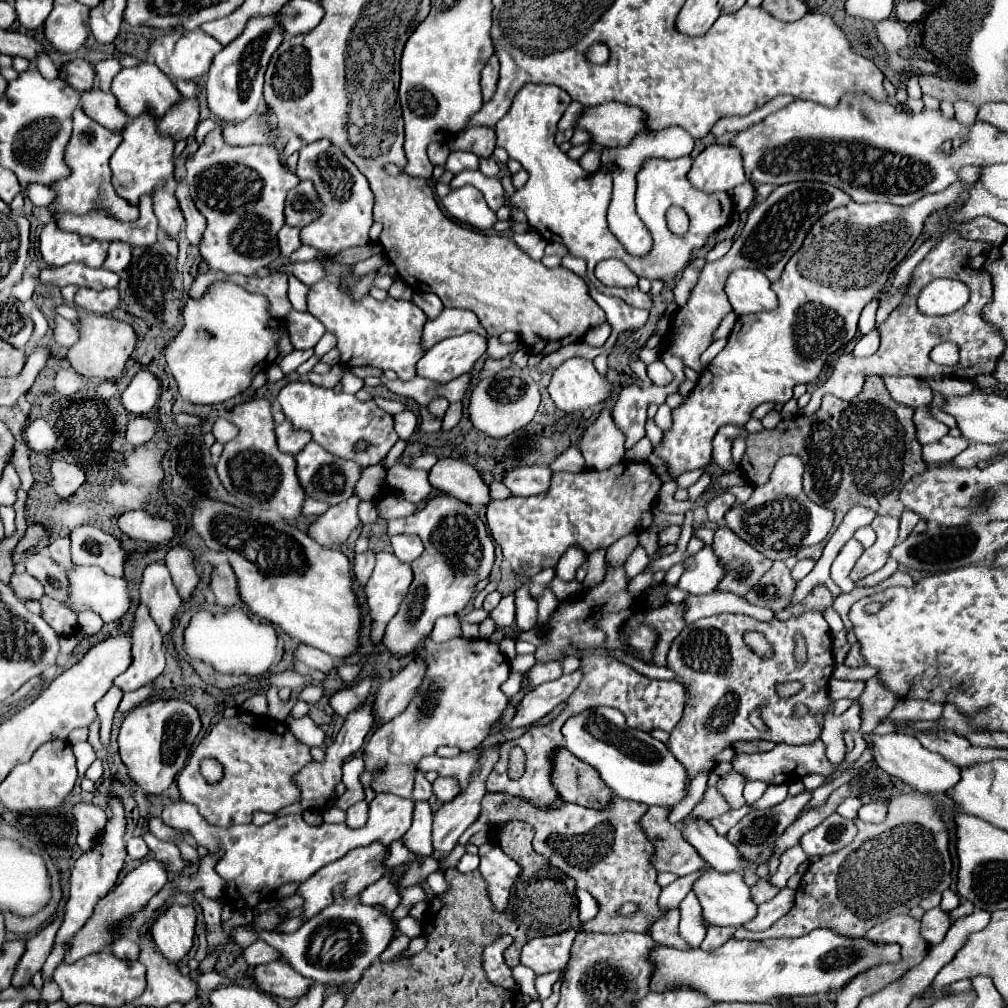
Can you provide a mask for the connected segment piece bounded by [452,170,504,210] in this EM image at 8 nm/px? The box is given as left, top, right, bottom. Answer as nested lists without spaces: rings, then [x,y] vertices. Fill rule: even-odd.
[[[476,170],[476,172],[460,172],[452,180],[452,188],[460,188],[466,184],[476,186],[484,194],[484,198],[492,210],[498,210],[504,204],[504,192],[502,192],[502,184],[498,178],[488,178]]]

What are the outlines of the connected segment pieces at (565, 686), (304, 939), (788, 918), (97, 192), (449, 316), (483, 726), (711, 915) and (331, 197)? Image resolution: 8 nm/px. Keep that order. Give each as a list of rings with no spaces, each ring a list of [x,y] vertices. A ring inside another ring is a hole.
[[[578,668],[572,674],[562,674],[558,680],[540,684],[536,690],[524,696],[524,700],[516,710],[516,716],[504,726],[504,730],[524,728],[534,724],[536,720],[552,712],[560,702],[566,702],[568,696],[578,688],[580,680],[582,680],[582,668]]]
[[[336,888],[336,900],[332,906],[316,914],[310,922],[306,922],[300,930],[293,933],[271,933],[249,931],[244,927],[233,930],[231,939],[242,949],[247,948],[257,940],[266,940],[270,946],[274,946],[282,956],[306,978],[312,978],[318,984],[326,986],[344,986],[354,984],[360,980],[362,972],[384,952],[388,942],[394,938],[396,924],[388,914],[384,914],[380,908],[360,906],[358,898],[344,900],[338,894],[340,888]]]
[[[904,794],[894,798],[888,806],[888,816],[880,824],[866,824],[860,818],[854,818],[858,828],[856,840],[848,844],[848,848],[822,856],[820,860],[812,862],[808,872],[804,874],[798,890],[796,890],[796,912],[784,914],[776,924],[772,924],[764,932],[750,932],[738,928],[734,932],[736,940],[764,940],[764,938],[794,938],[808,934],[816,928],[832,928],[840,932],[840,936],[860,938],[872,926],[884,922],[890,916],[906,914],[914,906],[920,904],[932,892],[944,892],[950,886],[950,872],[952,860],[948,854],[948,830],[946,824],[940,820],[938,812],[934,810],[934,802],[924,794]]]
[[[82,108],[74,110],[74,132],[72,138],[66,146],[64,152],[64,162],[68,164],[68,168],[72,170],[70,176],[56,180],[54,184],[50,184],[52,190],[56,190],[56,198],[54,202],[48,206],[48,212],[52,218],[58,216],[58,212],[72,212],[72,214],[84,214],[84,212],[104,212],[106,216],[118,218],[122,222],[134,222],[138,218],[138,210],[136,206],[130,206],[126,200],[122,200],[110,182],[110,168],[108,168],[108,160],[114,154],[114,150],[118,148],[122,136],[114,134],[112,130],[96,124],[92,118],[88,118]]]
[[[444,308],[436,320],[426,322],[422,334],[422,350],[432,348],[432,344],[438,344],[444,338],[458,336],[464,332],[478,332],[480,336],[486,336],[486,330],[480,326],[478,318],[472,312]]]
[[[428,638],[424,640],[424,648],[418,650],[418,656],[426,660],[428,672],[414,700],[400,716],[374,730],[362,756],[366,770],[384,770],[372,788],[400,798],[412,796],[416,774],[413,767],[423,757],[435,754],[438,746],[458,746],[462,752],[476,748],[488,736],[490,726],[500,718],[500,712],[504,712],[510,702],[500,690],[502,682],[510,674],[510,664],[496,644],[466,638],[436,644]]]
[[[704,868],[700,878],[692,884],[696,898],[704,910],[704,918],[712,926],[742,926],[756,916],[756,904],[750,898],[750,888],[744,884],[740,872],[716,872],[714,868]]]
[[[318,140],[314,144],[306,144],[302,146],[300,150],[300,158],[298,158],[298,170],[296,170],[296,176],[300,180],[312,180],[318,196],[320,196],[320,202],[324,204],[324,208],[320,208],[320,216],[304,226],[300,230],[300,240],[302,244],[308,244],[308,246],[314,246],[318,248],[320,252],[324,252],[326,256],[336,256],[338,252],[346,250],[346,248],[354,248],[354,246],[368,246],[370,244],[370,238],[368,238],[368,230],[370,226],[374,224],[372,220],[372,204],[374,204],[374,196],[372,196],[372,190],[368,186],[368,180],[360,174],[360,170],[336,148],[332,146],[328,140]]]

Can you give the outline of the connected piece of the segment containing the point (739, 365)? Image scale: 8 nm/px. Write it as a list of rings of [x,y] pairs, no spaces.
[[[956,182],[948,190],[924,196],[910,206],[850,202],[848,206],[836,208],[822,216],[818,224],[812,226],[812,232],[806,236],[804,248],[800,248],[798,254],[790,258],[780,280],[774,282],[778,308],[770,312],[740,316],[736,320],[734,332],[728,338],[728,346],[712,360],[712,364],[706,368],[708,372],[700,374],[694,390],[688,394],[684,404],[672,410],[672,428],[664,432],[662,442],[654,446],[654,454],[664,460],[670,478],[676,480],[680,474],[696,468],[706,468],[712,462],[712,436],[722,424],[746,424],[752,410],[762,402],[786,404],[792,398],[792,388],[796,384],[814,382],[820,376],[826,358],[854,338],[860,312],[864,310],[868,300],[874,300],[886,288],[890,272],[906,258],[912,244],[920,236],[926,218],[934,212],[952,208],[960,194],[968,192],[970,188],[972,184]]]

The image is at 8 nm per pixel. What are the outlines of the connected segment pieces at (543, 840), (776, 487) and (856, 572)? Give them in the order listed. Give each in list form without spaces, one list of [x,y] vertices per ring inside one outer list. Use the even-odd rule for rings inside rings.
[[[486,792],[482,800],[480,820],[460,836],[458,844],[468,844],[470,836],[478,830],[488,830],[496,824],[504,824],[510,820],[528,822],[534,828],[534,850],[548,860],[548,864],[576,882],[576,888],[588,890],[600,910],[598,914],[582,922],[578,932],[650,932],[652,924],[660,920],[668,908],[658,904],[660,886],[656,884],[656,870],[650,866],[650,856],[654,852],[650,840],[638,826],[640,816],[648,810],[646,804],[636,804],[630,800],[620,800],[612,796],[612,808],[604,808],[604,812],[596,812],[578,804],[568,804],[560,798],[560,808],[548,806],[546,810],[536,808],[522,796],[506,796],[506,792]],[[632,902],[638,906],[634,914],[620,914],[622,904]]]
[[[782,456],[770,474],[770,480],[762,486],[754,486],[754,492],[746,502],[736,502],[728,510],[728,516],[724,516],[726,528],[732,528],[736,536],[770,560],[786,560],[796,556],[800,548],[822,542],[832,528],[834,514],[806,498],[802,492],[802,472],[804,464],[800,456]]]
[[[876,516],[872,520],[872,524],[874,526],[876,524],[878,526],[886,526],[886,530],[880,530],[876,526],[878,540],[874,542],[874,546],[870,546],[870,548],[864,550],[864,554],[858,558],[854,570],[850,572],[850,578],[854,582],[866,578],[868,574],[872,574],[876,570],[880,570],[888,562],[888,552],[896,546],[896,540],[898,540],[898,518],[894,518],[894,516]],[[880,532],[884,534],[884,538],[882,538]]]

